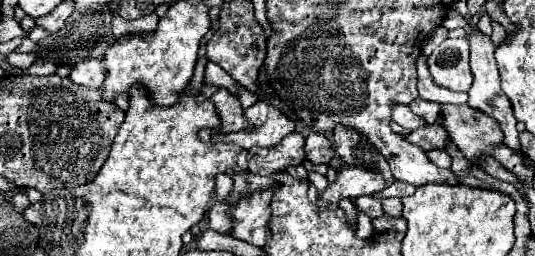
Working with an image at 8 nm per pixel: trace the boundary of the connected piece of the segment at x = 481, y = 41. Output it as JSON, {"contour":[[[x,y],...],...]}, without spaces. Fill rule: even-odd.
{"contour":[[[473,30],[471,36],[471,72],[473,72],[473,86],[469,90],[469,100],[467,104],[491,118],[495,118],[501,126],[501,130],[505,132],[505,146],[513,148],[519,152],[519,132],[515,128],[517,120],[513,116],[513,108],[511,108],[511,102],[509,98],[505,96],[505,92],[501,90],[501,78],[499,78],[499,70],[497,70],[497,62],[495,62],[495,46],[491,44],[491,40],[487,36],[483,36],[479,30]]]}

